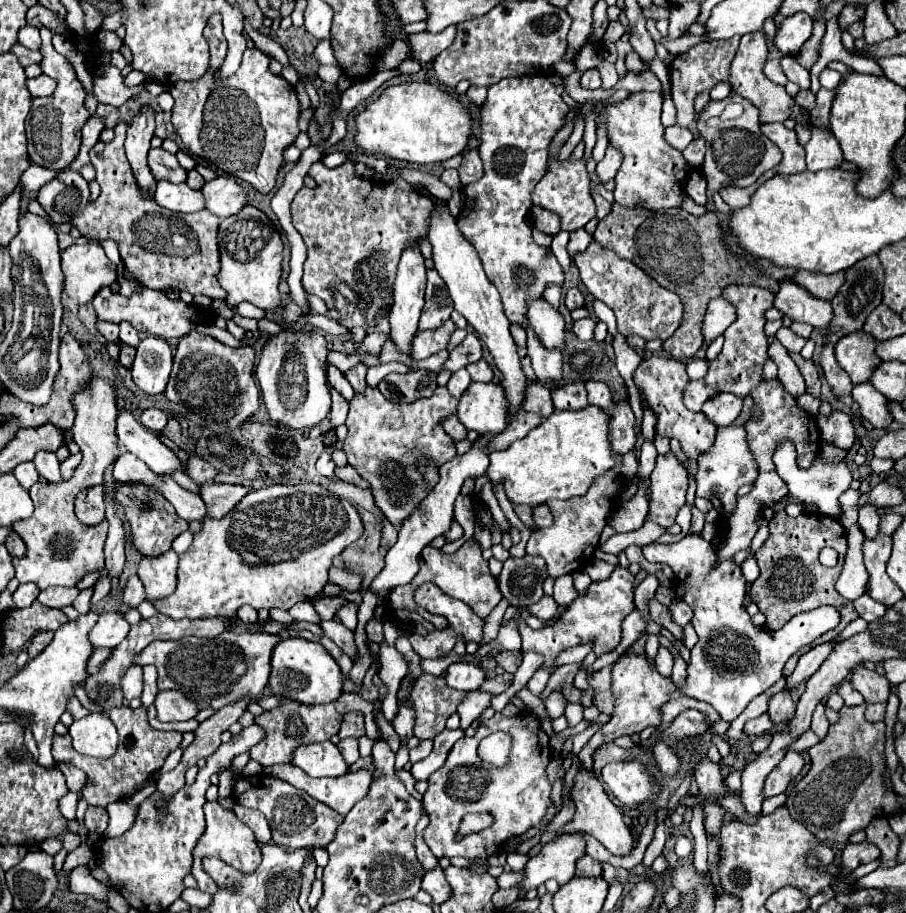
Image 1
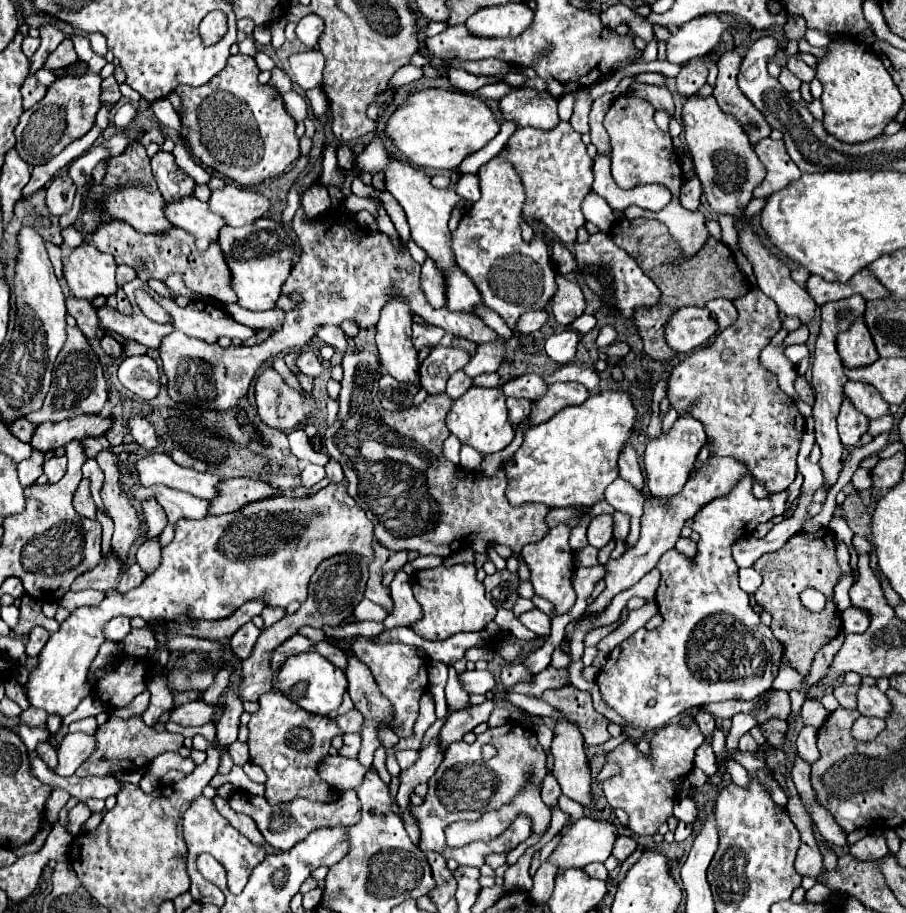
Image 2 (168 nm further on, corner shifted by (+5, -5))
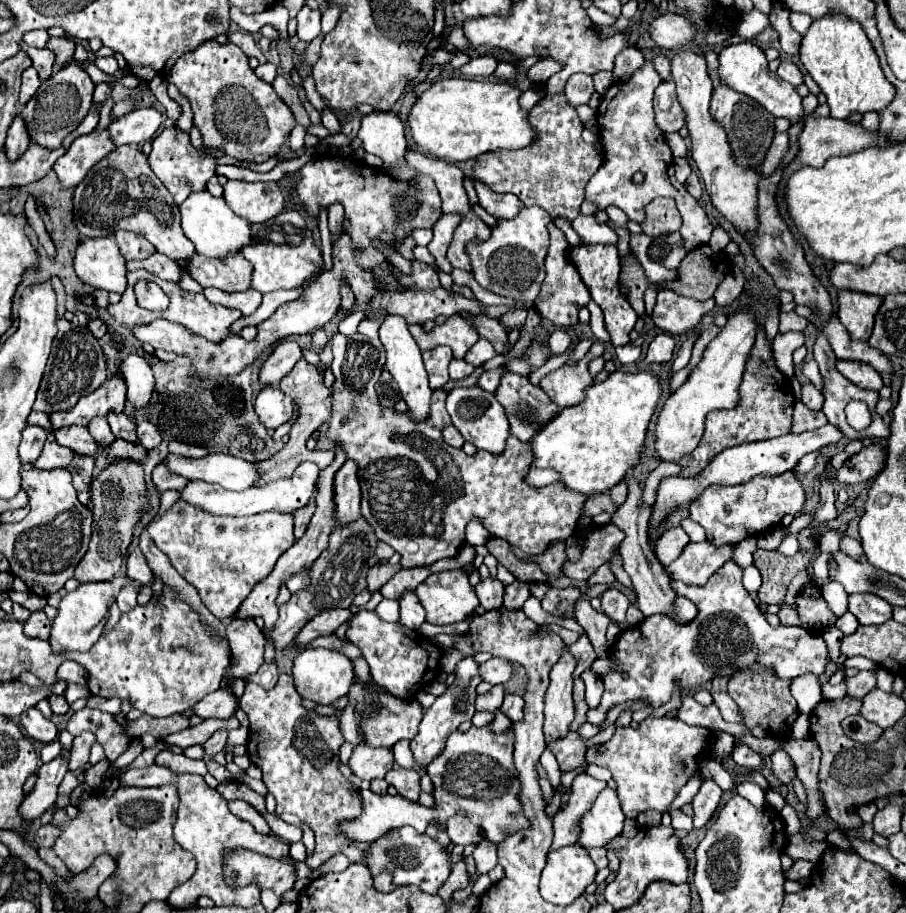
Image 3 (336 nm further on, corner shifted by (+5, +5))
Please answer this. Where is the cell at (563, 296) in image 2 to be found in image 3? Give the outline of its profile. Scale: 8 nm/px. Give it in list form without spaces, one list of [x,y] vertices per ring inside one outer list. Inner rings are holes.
[[[550,222],[550,246],[548,246],[548,254],[544,258],[546,278],[544,278],[544,282],[540,286],[540,294],[538,294],[536,302],[534,302],[534,308],[540,312],[542,318],[554,322],[556,326],[576,326],[578,324],[578,310],[592,300],[588,288],[584,286],[584,282],[582,282],[576,266],[568,258],[566,250],[568,250],[568,242],[564,238],[564,232],[558,230]]]

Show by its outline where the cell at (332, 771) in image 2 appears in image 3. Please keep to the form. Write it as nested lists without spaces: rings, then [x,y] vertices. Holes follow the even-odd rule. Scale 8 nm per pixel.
[[[358,744],[352,758],[350,768],[358,778],[374,780],[384,778],[394,766],[394,754],[390,748],[372,748],[368,744]]]

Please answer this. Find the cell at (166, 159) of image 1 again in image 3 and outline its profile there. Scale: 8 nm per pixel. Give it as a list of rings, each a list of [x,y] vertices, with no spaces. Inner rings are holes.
[[[178,126],[174,128],[164,128],[154,140],[152,140],[152,152],[148,156],[148,164],[152,172],[158,176],[158,180],[168,188],[172,194],[174,202],[180,206],[190,192],[200,192],[206,188],[208,180],[216,174],[216,160],[212,156],[204,156],[190,144],[190,136],[180,130]]]

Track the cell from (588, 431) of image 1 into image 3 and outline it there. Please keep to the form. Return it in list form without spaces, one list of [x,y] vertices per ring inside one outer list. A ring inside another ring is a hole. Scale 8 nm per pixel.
[[[616,370],[606,380],[592,384],[586,390],[584,402],[560,410],[558,416],[532,438],[534,462],[526,482],[532,488],[542,488],[562,480],[576,492],[608,492],[640,462],[648,422],[660,394],[660,382],[652,372]]]

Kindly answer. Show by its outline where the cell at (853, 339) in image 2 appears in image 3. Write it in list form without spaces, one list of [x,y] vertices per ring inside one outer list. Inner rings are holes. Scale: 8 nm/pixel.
[[[840,290],[838,294],[838,318],[846,326],[846,330],[856,340],[868,340],[874,326],[874,316],[880,308],[884,298],[854,292],[854,290]]]

